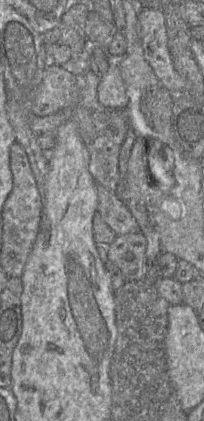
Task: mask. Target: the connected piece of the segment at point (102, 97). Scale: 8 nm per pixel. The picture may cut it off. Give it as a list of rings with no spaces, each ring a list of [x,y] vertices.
[[[110,59],[110,66],[100,78],[97,88],[98,101],[103,107],[125,109],[129,100],[121,77],[118,60]]]

